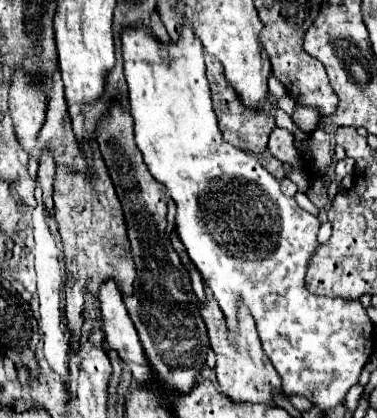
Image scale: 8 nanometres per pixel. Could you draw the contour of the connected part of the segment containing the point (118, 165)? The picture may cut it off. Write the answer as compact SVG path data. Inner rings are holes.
M118 103L110 109L108 117L98 125L98 145L100 145L102 157L108 165L116 193L122 201L122 209L124 209L124 217L126 217L126 225L128 225L128 237L132 243L132 255L134 255L136 271L138 271L136 281L134 281L134 295L124 299L126 309L140 333L140 341L144 345L144 351L148 353L148 359L152 361L152 367L156 369L156 375L160 379L164 379L166 389L174 389L174 387L178 387L178 391L192 389L194 379L202 371L204 361L206 361L206 351L208 351L206 325L204 325L200 309L198 309L198 299L190 287L188 271L180 263L170 241L166 239L166 193L164 193L164 187L148 173L148 169L142 161L142 153L138 151L138 147L134 143L132 117Z

